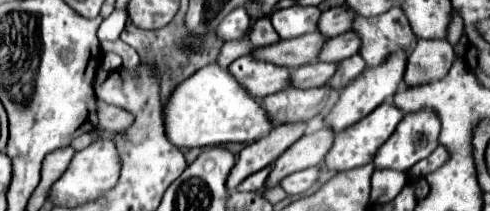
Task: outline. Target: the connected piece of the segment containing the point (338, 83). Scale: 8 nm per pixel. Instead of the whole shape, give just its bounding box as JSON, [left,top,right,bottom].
[327,55,365,89]

